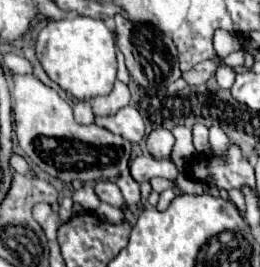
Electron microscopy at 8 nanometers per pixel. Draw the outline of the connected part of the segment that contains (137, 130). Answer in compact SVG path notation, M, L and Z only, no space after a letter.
M125 106L123 110L119 110L117 114L107 116L107 118L95 118L95 124L105 126L113 134L127 138L129 142L141 142L145 136L145 122L143 122L139 110L133 106Z

